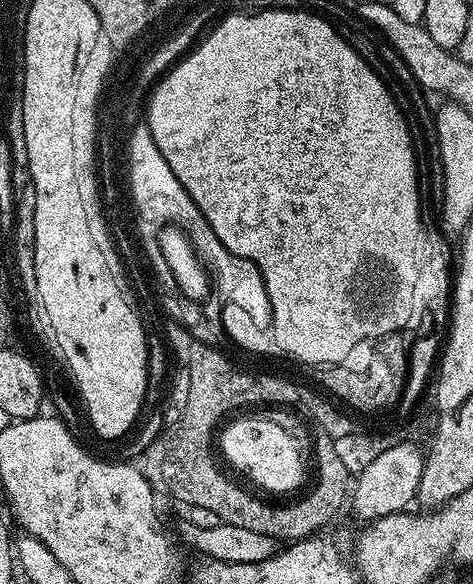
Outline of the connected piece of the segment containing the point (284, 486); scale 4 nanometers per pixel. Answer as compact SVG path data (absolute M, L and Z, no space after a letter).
M238 419L229 423L220 431L223 460L226 458L240 474L247 475L256 486L266 491L294 491L301 485L306 471L302 468L298 443L280 424L270 419Z

